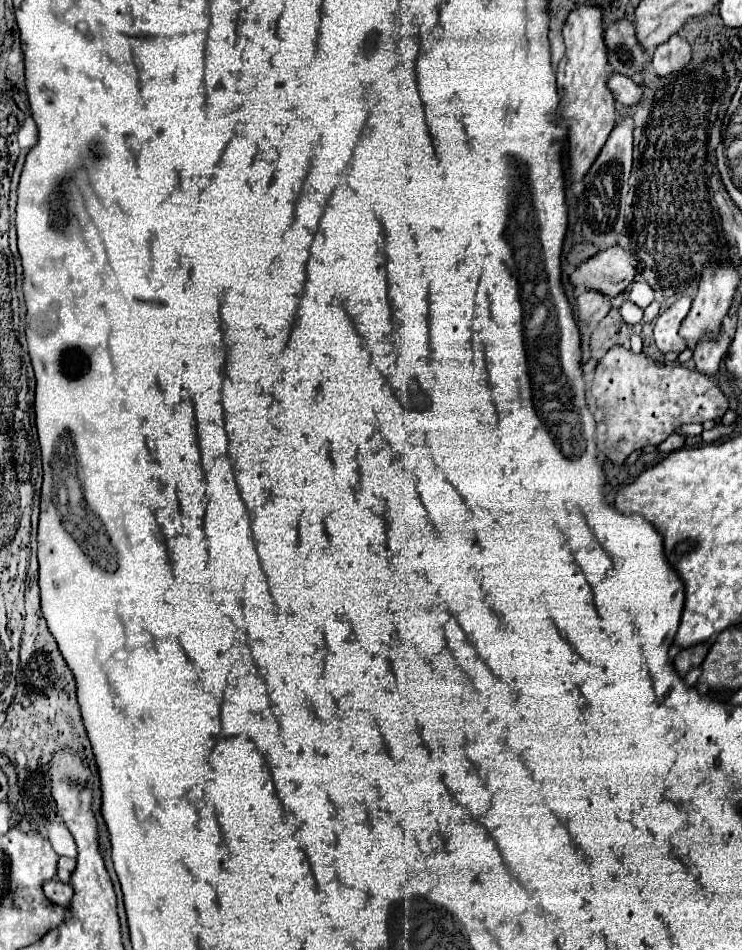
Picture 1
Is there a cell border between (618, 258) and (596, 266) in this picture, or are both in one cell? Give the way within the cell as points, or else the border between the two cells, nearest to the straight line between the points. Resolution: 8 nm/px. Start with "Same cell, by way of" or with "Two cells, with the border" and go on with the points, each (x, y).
Same cell, by way of (606, 257)

